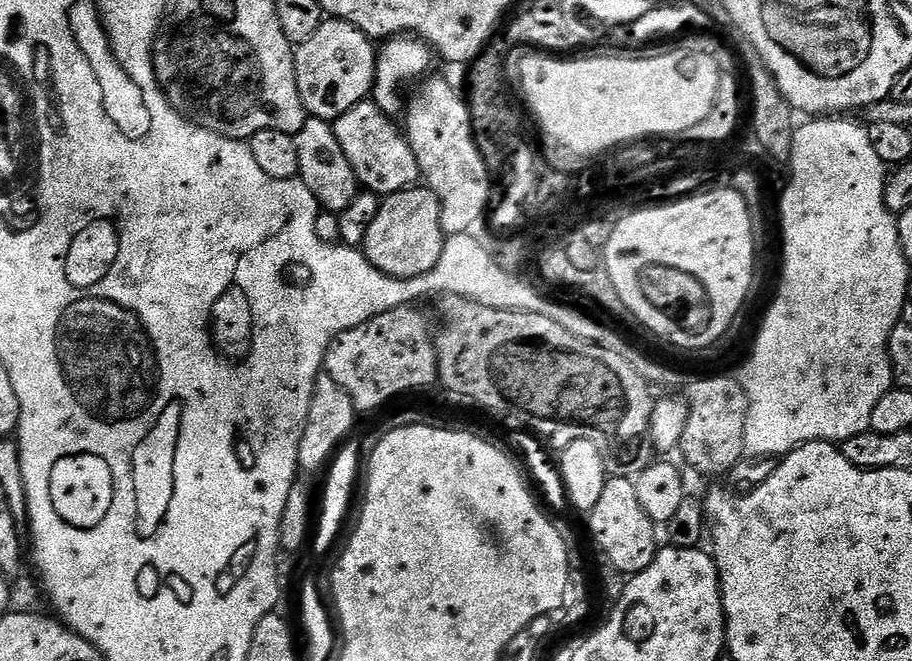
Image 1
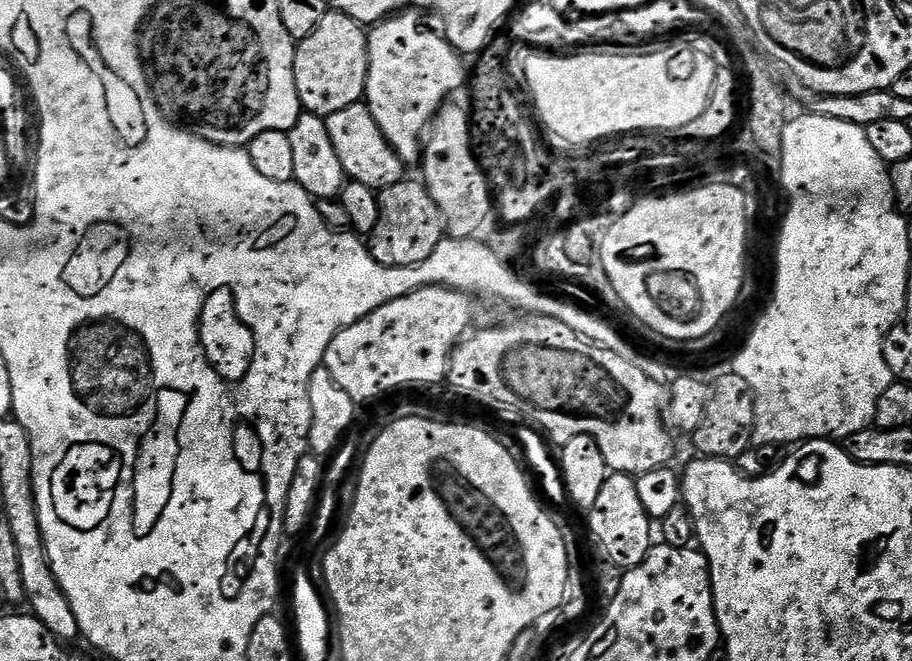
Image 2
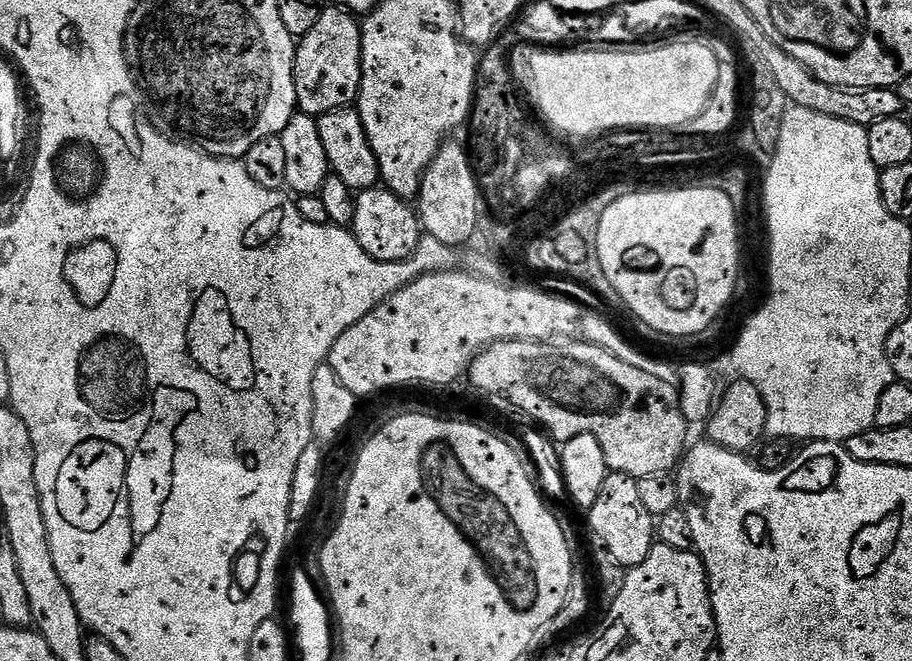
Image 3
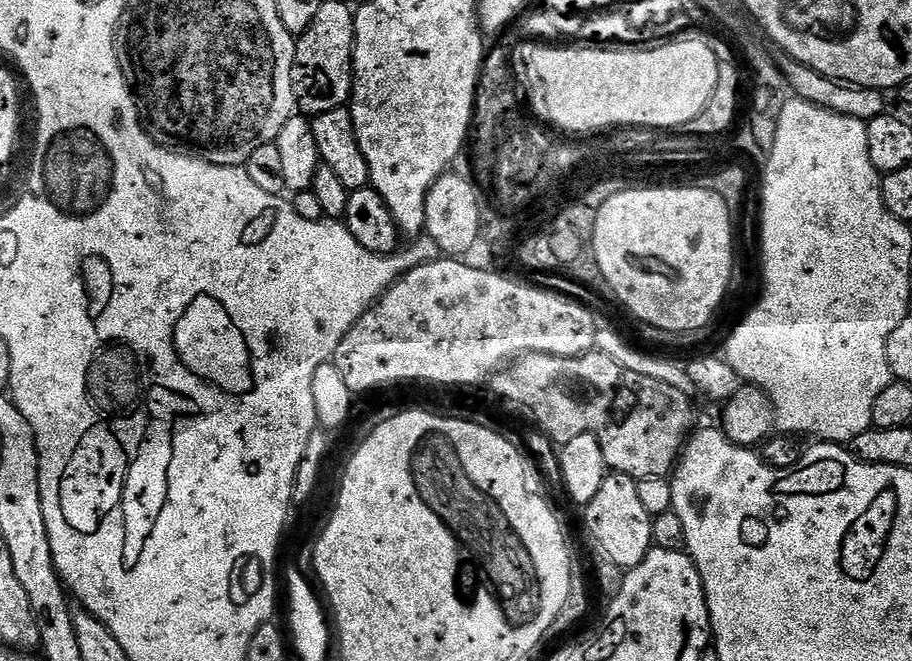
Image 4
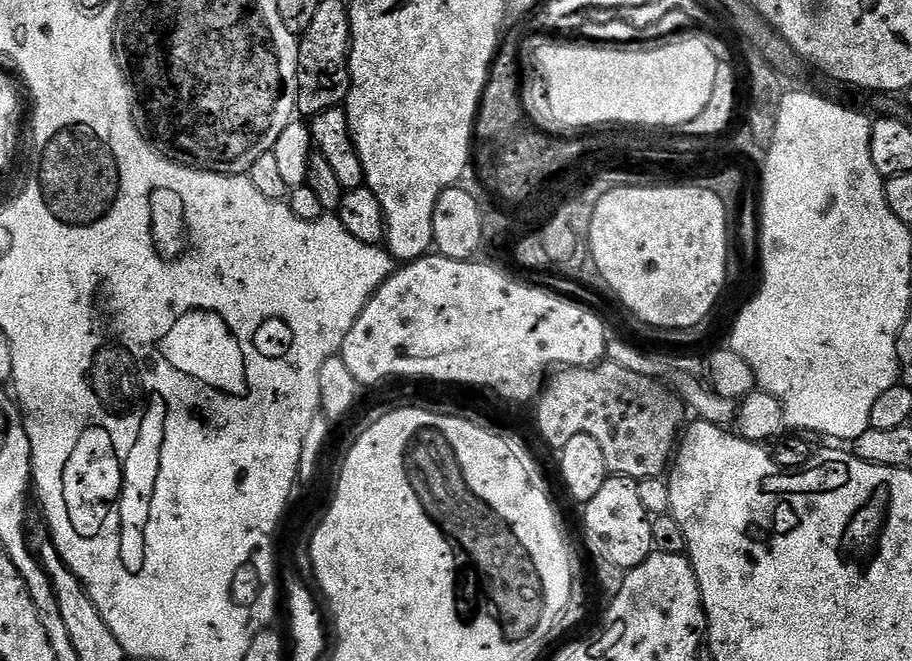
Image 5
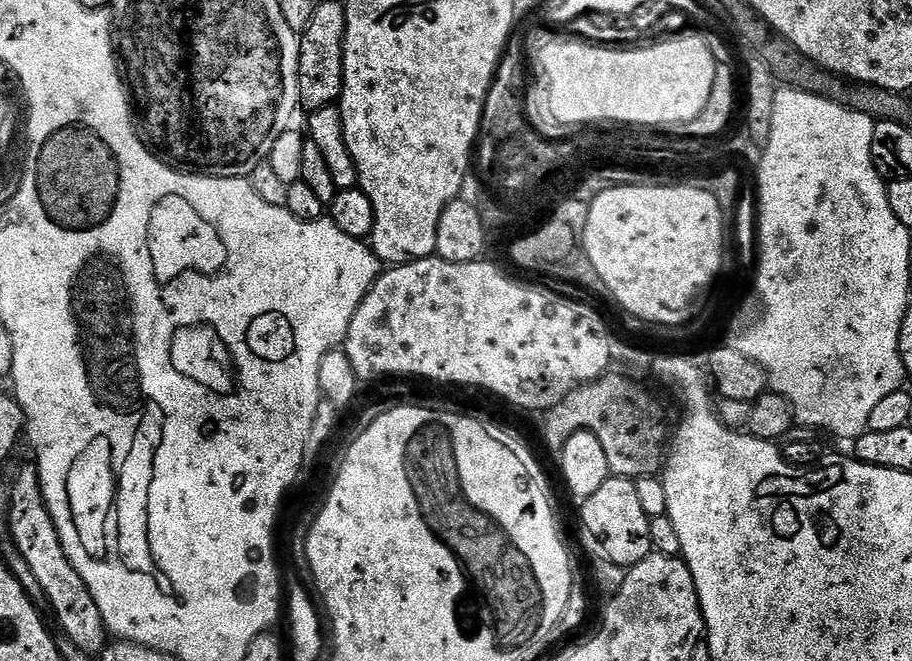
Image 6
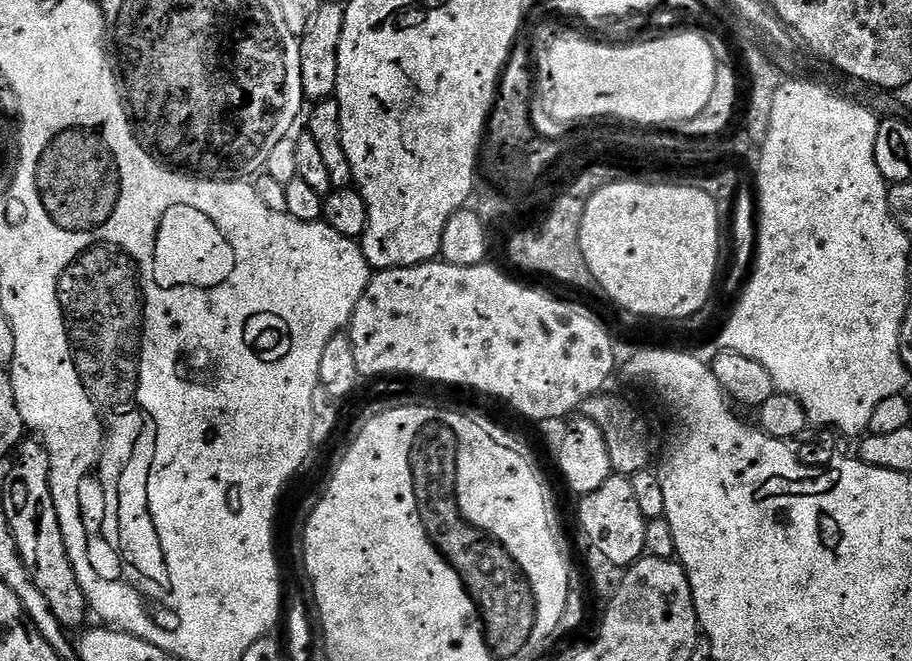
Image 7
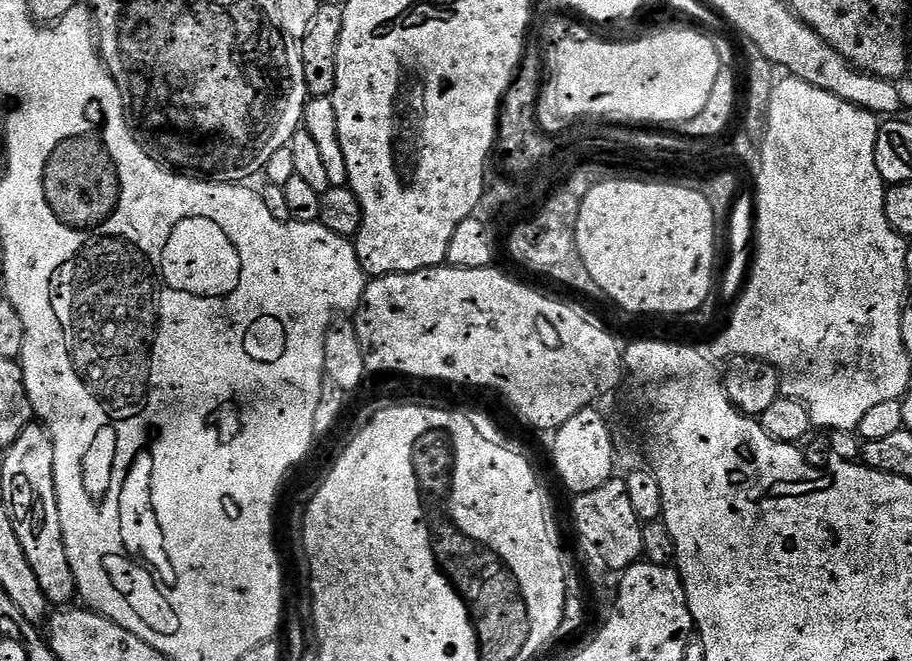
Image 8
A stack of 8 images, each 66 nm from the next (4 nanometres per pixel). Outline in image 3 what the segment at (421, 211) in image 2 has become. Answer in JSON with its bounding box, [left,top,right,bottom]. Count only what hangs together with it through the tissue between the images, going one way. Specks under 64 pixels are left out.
[350,186,422,262]

